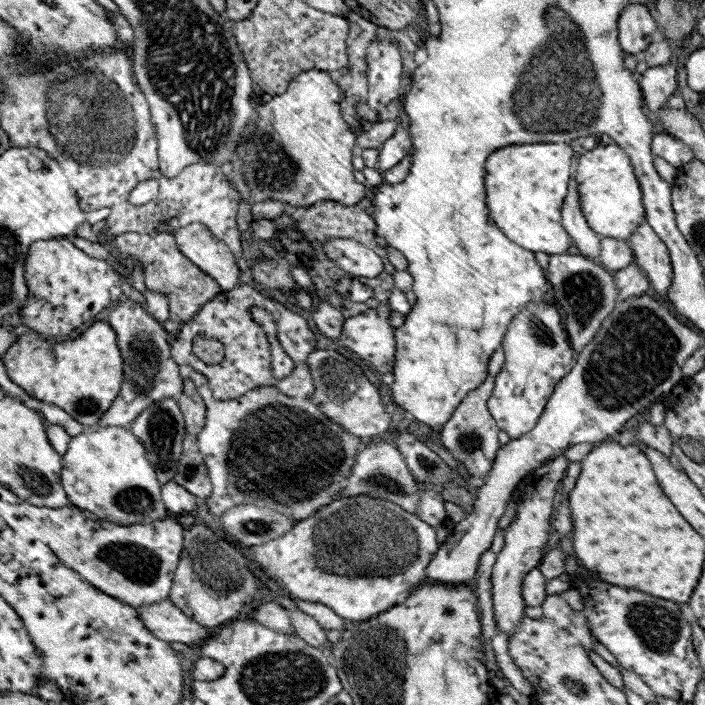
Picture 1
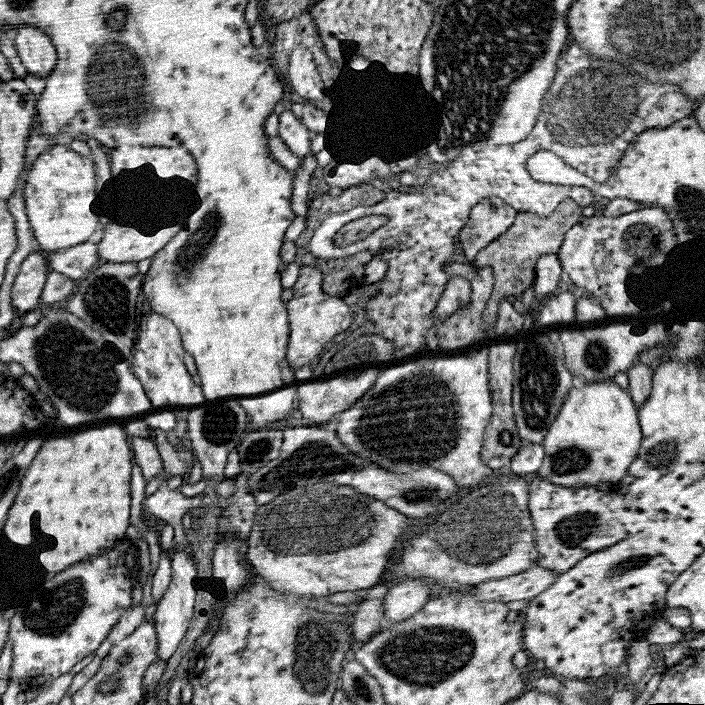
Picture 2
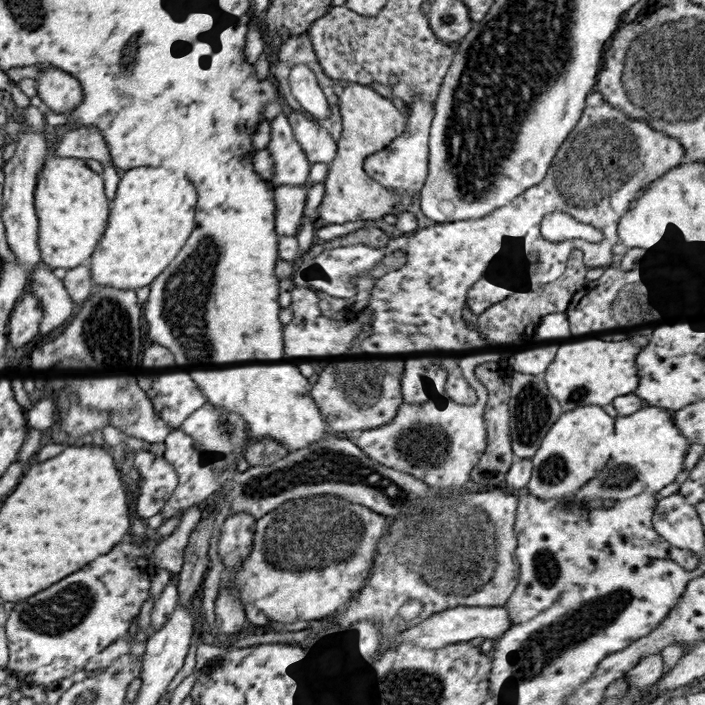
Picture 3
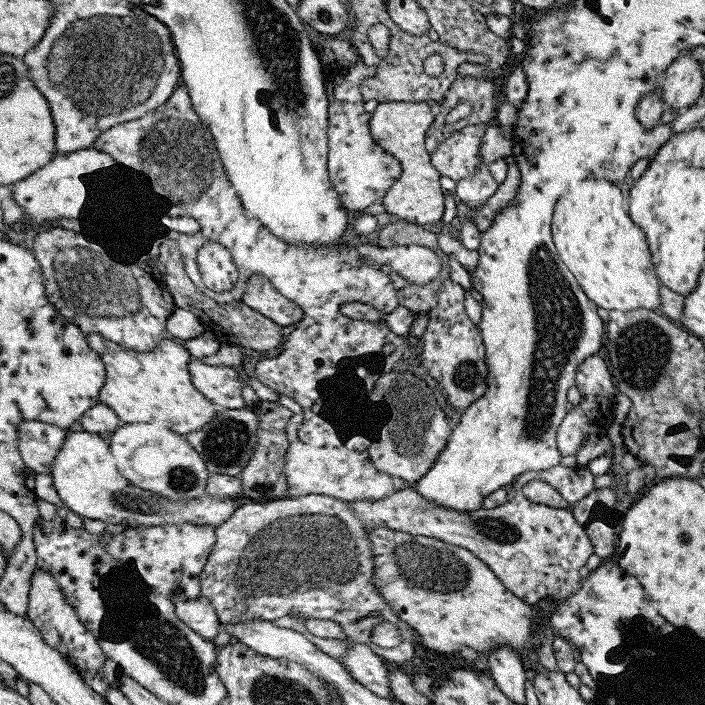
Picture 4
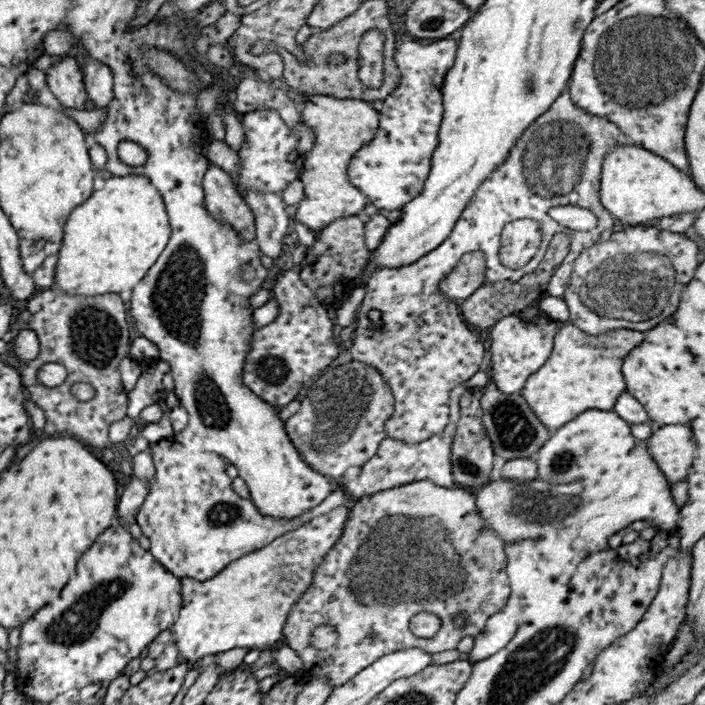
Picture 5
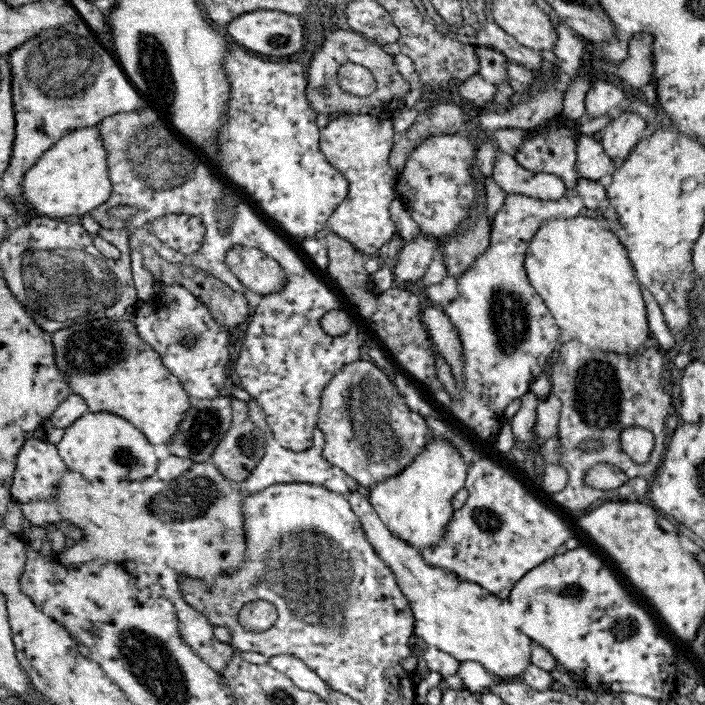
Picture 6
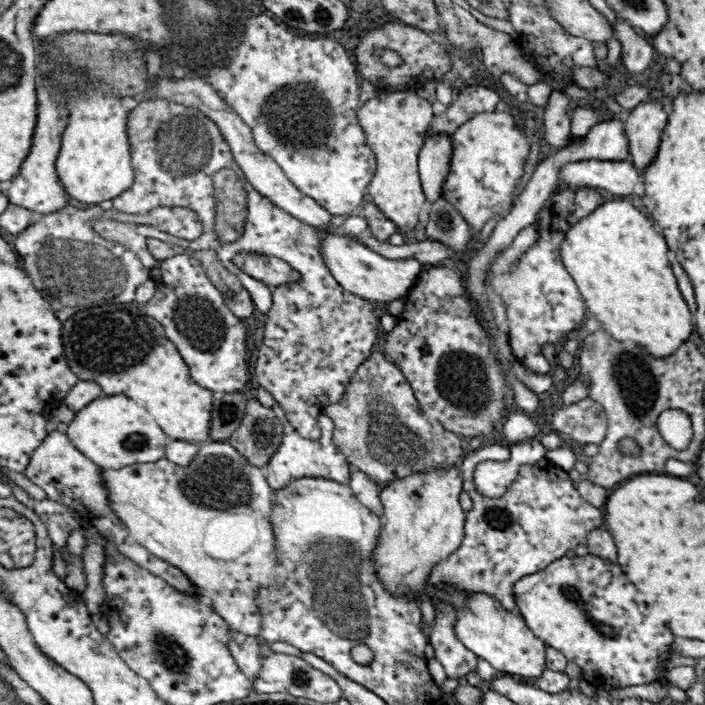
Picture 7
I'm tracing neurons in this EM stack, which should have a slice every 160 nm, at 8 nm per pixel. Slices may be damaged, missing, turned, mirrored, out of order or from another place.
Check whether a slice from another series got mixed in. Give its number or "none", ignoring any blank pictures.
none

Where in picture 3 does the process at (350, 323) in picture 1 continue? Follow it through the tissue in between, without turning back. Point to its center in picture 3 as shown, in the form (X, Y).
(309, 342)

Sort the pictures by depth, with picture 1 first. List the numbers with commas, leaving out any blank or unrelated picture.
1, 2, 3, 4, 5, 6, 7

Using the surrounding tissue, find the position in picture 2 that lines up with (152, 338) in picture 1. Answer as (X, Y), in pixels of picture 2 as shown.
(550, 312)

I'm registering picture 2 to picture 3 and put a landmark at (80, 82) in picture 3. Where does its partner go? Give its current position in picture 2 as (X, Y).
(59, 59)

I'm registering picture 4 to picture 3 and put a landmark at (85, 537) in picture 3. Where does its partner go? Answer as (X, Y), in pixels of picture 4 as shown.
(646, 571)

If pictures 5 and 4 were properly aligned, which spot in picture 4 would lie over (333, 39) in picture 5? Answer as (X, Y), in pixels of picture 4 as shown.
(420, 48)

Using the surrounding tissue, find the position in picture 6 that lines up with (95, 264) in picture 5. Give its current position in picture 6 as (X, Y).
(590, 295)

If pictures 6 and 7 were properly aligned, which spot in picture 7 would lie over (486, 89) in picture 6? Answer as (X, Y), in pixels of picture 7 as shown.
(510, 66)

